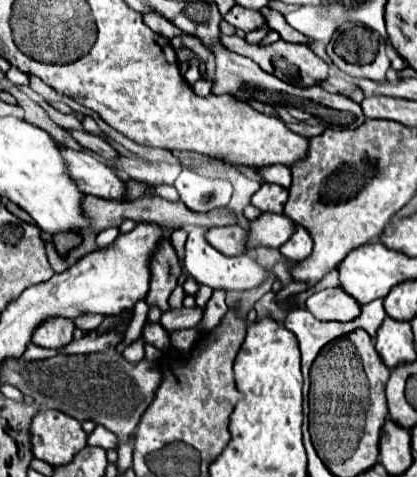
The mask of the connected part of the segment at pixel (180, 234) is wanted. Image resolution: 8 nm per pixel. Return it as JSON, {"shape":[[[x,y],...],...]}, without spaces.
{"shape":[[[183,228],[176,229],[171,234],[172,245],[174,246],[177,252],[182,266],[184,266],[184,245],[187,240],[187,237],[188,233]]]}

